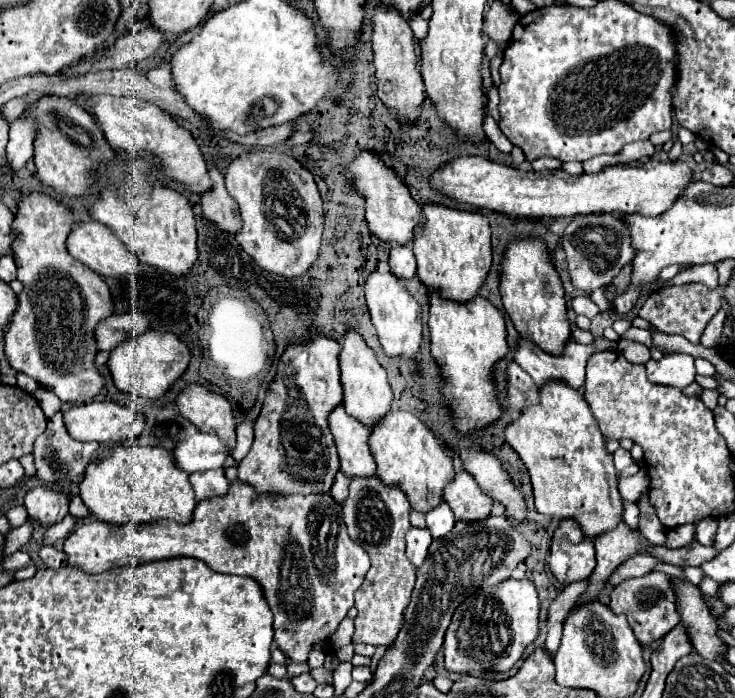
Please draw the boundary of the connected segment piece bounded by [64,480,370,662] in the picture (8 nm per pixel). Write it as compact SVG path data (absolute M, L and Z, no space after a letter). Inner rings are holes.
M240 480L232 482L224 496L198 502L194 520L188 524L156 520L116 526L90 520L64 540L64 552L68 564L86 574L100 574L116 566L144 564L174 556L192 556L204 560L216 572L252 576L262 586L274 614L274 640L294 662L306 662L310 648L336 632L342 618L346 618L348 610L354 606L354 592L360 588L370 568L368 552L350 540L340 504L330 494L258 494L250 484ZM322 502L326 502L326 506L338 506L338 536L332 552L334 564L328 568L328 576L314 564L308 532L308 514Z

